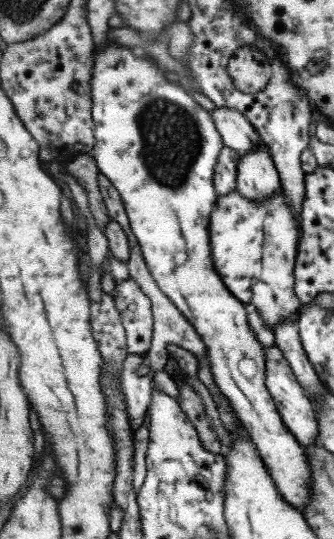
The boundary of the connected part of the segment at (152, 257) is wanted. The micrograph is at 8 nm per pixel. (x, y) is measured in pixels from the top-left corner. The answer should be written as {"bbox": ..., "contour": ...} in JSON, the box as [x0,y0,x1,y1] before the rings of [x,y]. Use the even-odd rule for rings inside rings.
{"bbox":[91,42,312,512],"contour":[[[111,42],[97,49],[96,66],[92,79],[93,117],[96,123],[96,146],[91,154],[98,163],[100,173],[109,179],[119,191],[130,227],[142,245],[147,265],[173,303],[193,324],[205,342],[210,358],[214,381],[223,396],[237,412],[238,419],[253,437],[253,444],[261,452],[276,486],[284,498],[301,512],[309,501],[312,471],[308,456],[285,425],[276,401],[265,385],[266,348],[259,343],[251,323],[247,319],[247,306],[229,291],[223,276],[216,270],[212,256],[211,223],[212,213],[220,201],[216,191],[216,165],[221,150],[226,146],[216,126],[212,112],[201,107],[193,95],[168,79],[155,62],[140,56],[137,49]]]}

